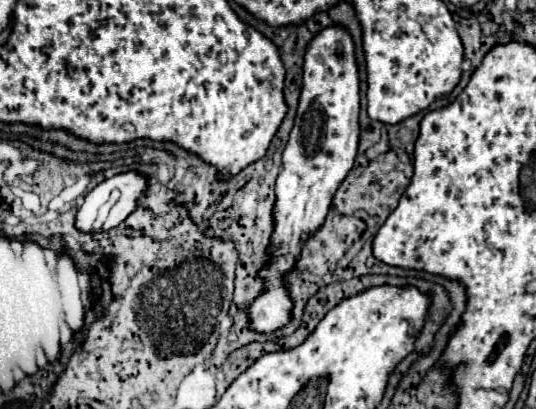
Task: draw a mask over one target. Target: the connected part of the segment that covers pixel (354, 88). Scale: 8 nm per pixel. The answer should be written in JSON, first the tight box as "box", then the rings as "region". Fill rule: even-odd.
{"box":[249,24,359,332],"region":[[[331,24],[321,28],[307,44],[303,56],[303,86],[295,116],[295,126],[283,150],[283,170],[275,184],[275,232],[271,238],[271,264],[261,270],[267,292],[249,308],[249,324],[255,332],[273,332],[287,324],[291,300],[281,284],[283,276],[295,266],[303,242],[323,224],[331,198],[347,172],[359,144],[359,68],[355,44],[347,28]]]}

